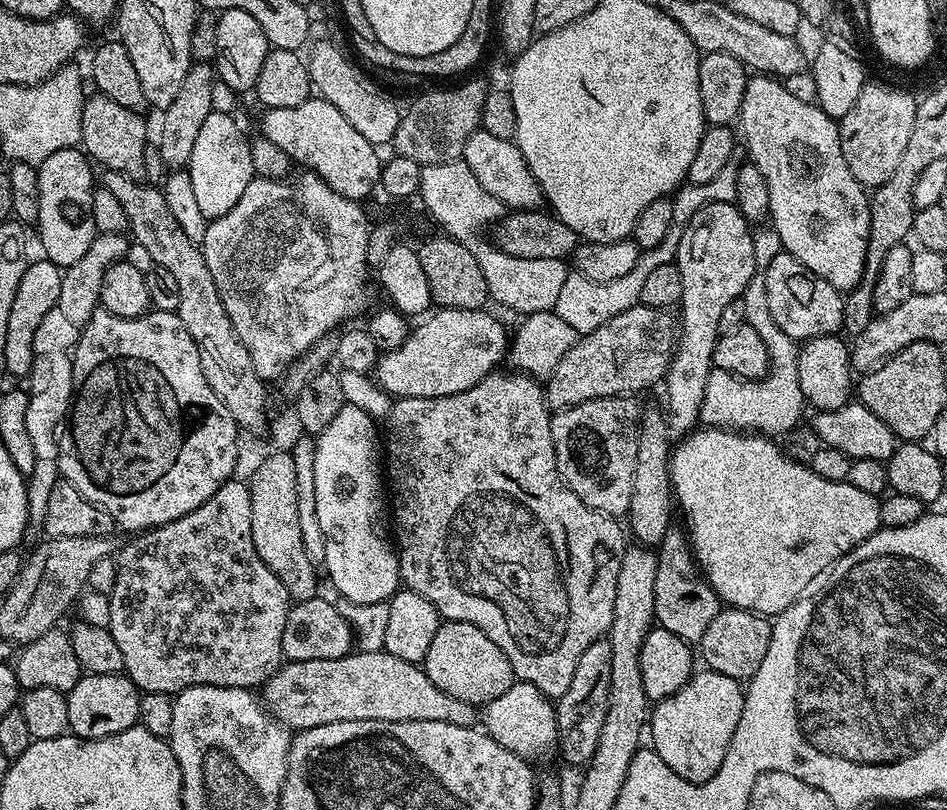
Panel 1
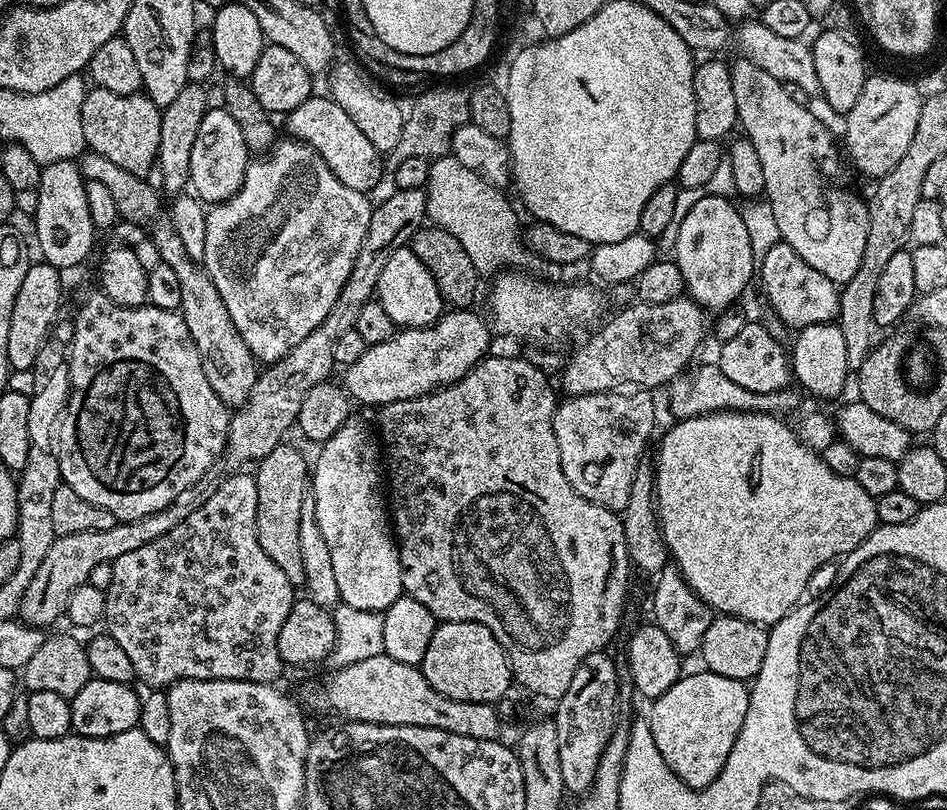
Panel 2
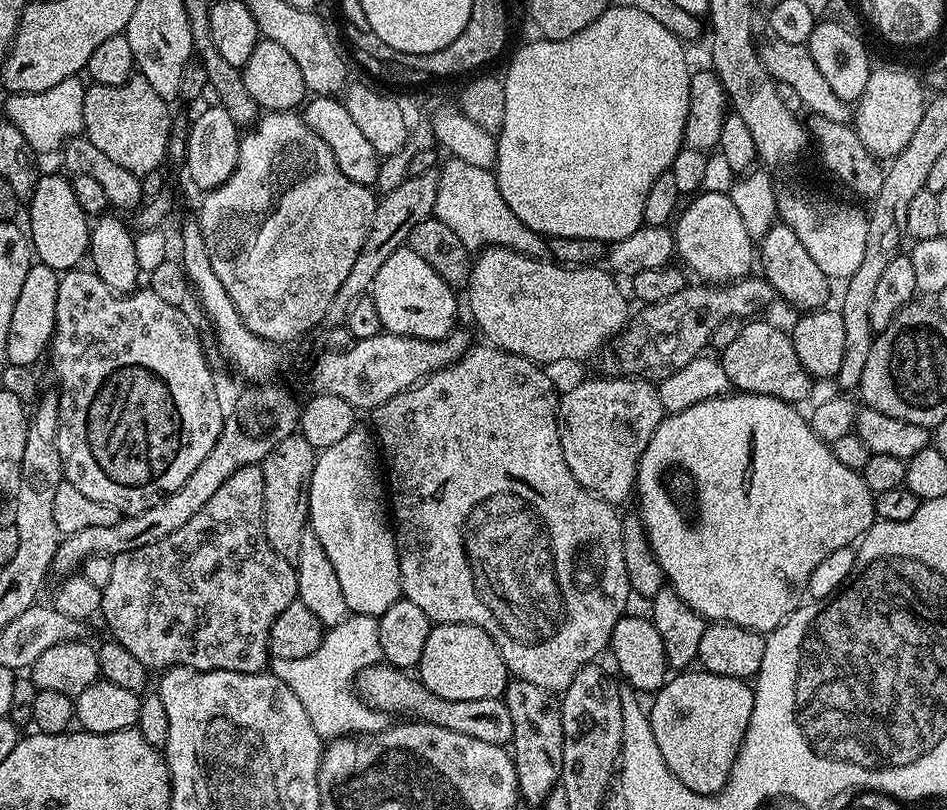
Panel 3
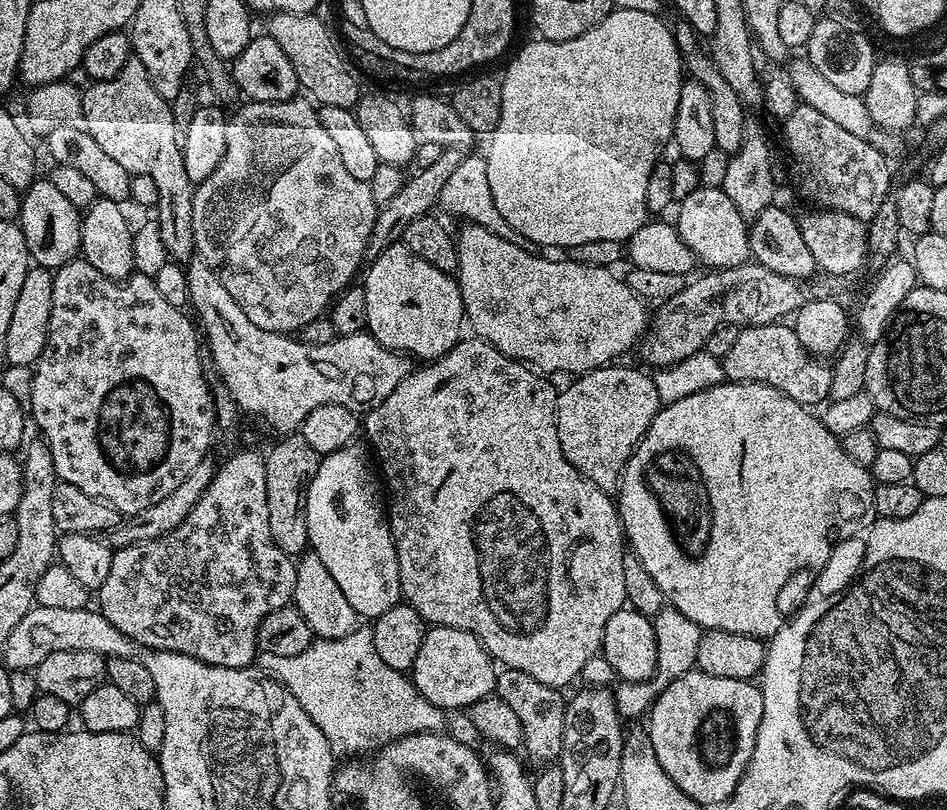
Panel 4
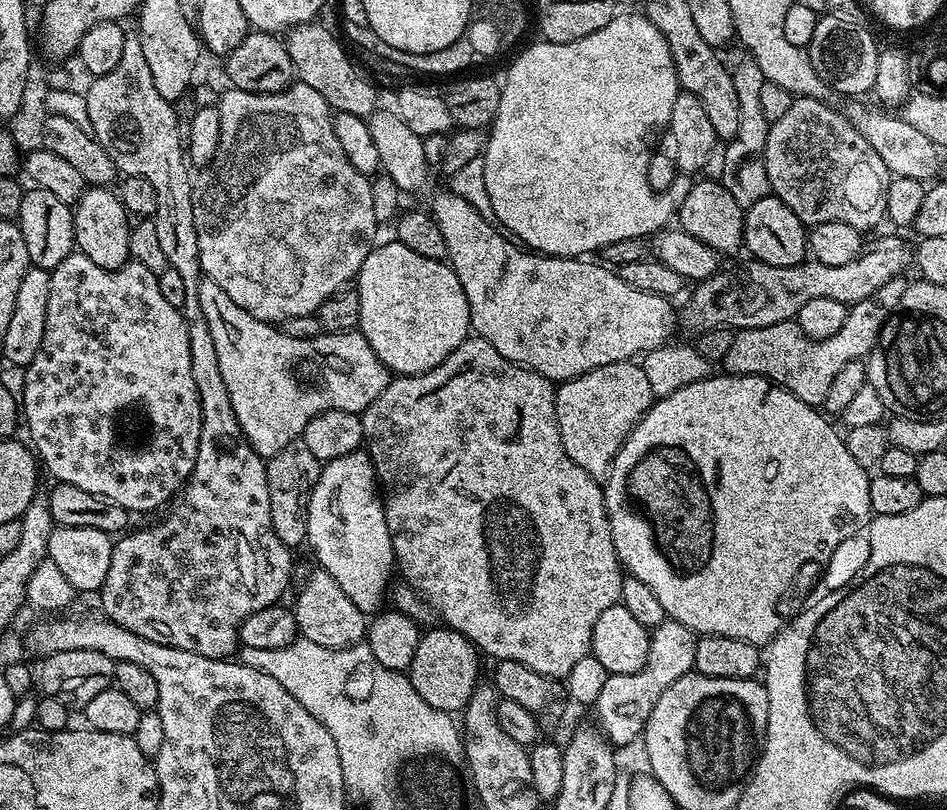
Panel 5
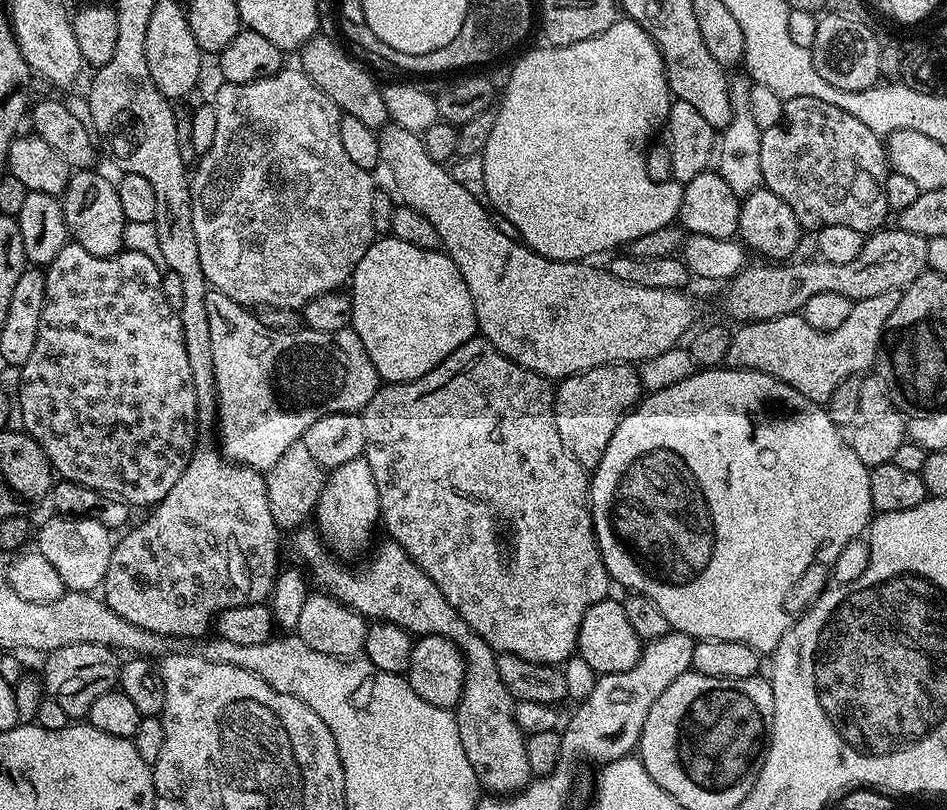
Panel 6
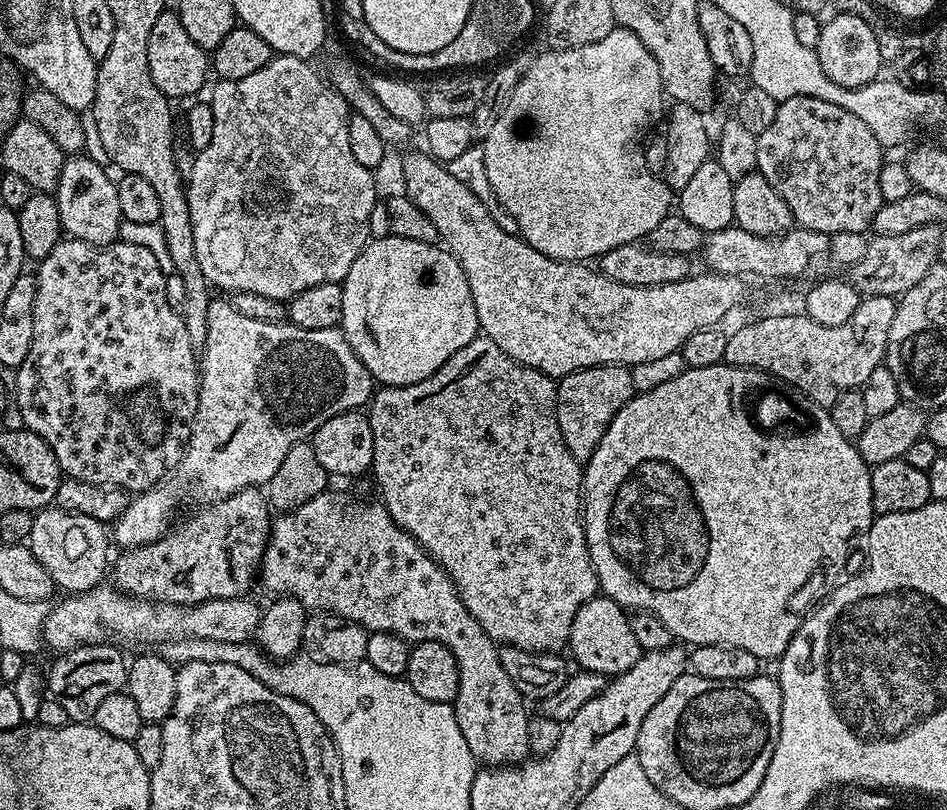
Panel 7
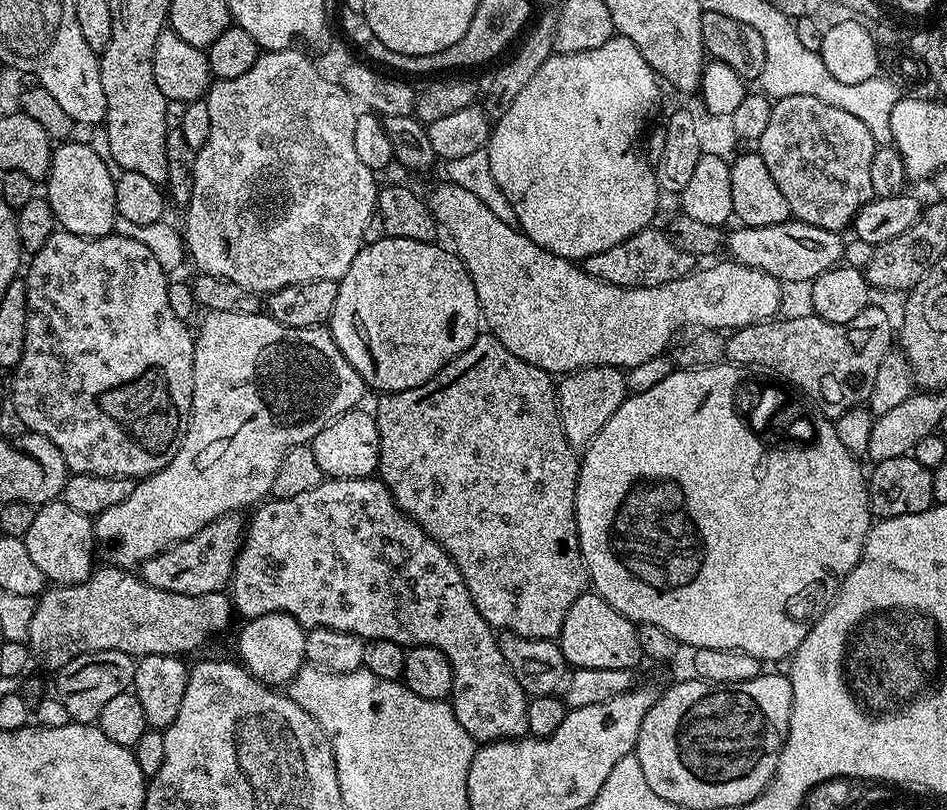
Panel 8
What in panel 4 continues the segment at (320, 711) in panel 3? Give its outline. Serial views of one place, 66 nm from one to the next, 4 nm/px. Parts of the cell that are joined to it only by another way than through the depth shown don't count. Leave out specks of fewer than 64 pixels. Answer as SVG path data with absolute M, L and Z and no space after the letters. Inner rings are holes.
M357 627L350 634L346 634L342 638L334 638L333 640L317 639L306 650L302 650L302 654L294 654L293 656L279 656L278 654L266 654L260 652L258 656L258 664L263 671L269 676L275 678L286 690L290 690L290 694L294 694L294 698L298 698L298 706L302 706L302 710L306 710L306 714L310 714L310 718L314 722L314 726L318 726L318 730L322 730L322 734L326 734L326 738L331 742L333 749L337 753L340 752L356 752L352 754L372 754L377 750L389 744L391 740L397 740L403 736L409 736L415 732L438 732L445 726L445 713L438 706L434 706L430 702L426 702L426 698L422 698L422 694L416 687L412 685L411 679L405 673L394 670L390 666L386 666L386 662L382 662L382 658L378 655L378 650L372 648L372 633Z

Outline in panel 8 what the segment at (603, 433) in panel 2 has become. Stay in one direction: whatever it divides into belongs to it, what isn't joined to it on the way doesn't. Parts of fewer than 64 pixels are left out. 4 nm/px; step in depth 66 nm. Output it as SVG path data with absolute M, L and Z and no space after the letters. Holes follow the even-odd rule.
M595 364L589 368L579 368L576 372L567 373L559 381L556 389L556 402L560 406L560 421L562 430L568 439L568 445L573 450L583 450L614 418L614 410L622 406L622 402L629 395L628 382L625 373L618 368L611 368L609 364Z

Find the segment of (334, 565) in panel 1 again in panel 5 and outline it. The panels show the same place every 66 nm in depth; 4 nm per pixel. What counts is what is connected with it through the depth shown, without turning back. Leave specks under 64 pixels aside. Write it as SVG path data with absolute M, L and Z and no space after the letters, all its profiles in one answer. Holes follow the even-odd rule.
M357 450L350 454L342 454L342 458L334 458L321 467L318 482L310 494L306 544L307 547L312 547L312 552L316 555L315 563L325 568L330 578L334 578L338 586L342 586L346 598L350 598L350 602L354 602L358 610L365 614L376 614L385 607L386 597L393 583L392 572L394 576L396 555L390 538L390 526L386 526L380 481L376 479L376 467L372 465L372 459L368 457L367 451Z

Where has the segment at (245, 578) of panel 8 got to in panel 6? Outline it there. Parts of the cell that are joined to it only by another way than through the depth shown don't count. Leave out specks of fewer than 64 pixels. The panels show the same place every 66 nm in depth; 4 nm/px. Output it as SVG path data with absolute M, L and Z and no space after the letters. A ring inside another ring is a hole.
M315 527L297 528L291 536L295 563L306 569L317 589L342 601L347 608L353 608L369 621L402 626L402 630L416 638L441 636L458 646L464 656L464 685L454 715L462 750L466 750L466 758L470 758L470 766L474 766L481 789L492 794L523 792L533 774L526 758L525 733L521 732L512 713L514 697L498 675L498 654L487 642L478 638L470 626L466 626L458 610L442 598L442 590L434 586L430 577L409 558L406 550L402 550L398 542L384 538L381 544L379 541L375 545L361 568L348 569L344 565L347 563L341 562L329 551Z

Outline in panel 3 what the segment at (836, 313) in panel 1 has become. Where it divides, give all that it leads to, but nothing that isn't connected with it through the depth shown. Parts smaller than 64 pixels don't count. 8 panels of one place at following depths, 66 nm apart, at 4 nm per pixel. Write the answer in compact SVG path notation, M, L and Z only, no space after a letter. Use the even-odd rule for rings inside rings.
M782 222L773 224L772 229L765 234L763 240L758 244L758 264L762 269L762 275L777 297L780 296L788 304L800 308L796 310L815 310L823 308L829 303L828 287L830 281L828 275L818 270L814 258L806 251L806 246L798 239L798 234L790 230Z

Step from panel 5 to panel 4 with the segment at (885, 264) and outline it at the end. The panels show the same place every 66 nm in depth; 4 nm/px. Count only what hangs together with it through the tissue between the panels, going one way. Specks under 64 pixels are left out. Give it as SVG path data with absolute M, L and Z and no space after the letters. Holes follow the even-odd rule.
M755 262L739 264L733 268L718 268L708 270L697 280L689 279L674 298L665 304L659 305L651 317L648 330L644 333L639 345L638 353L648 364L653 364L653 369L669 368L672 364L682 362L682 358L690 358L690 354L704 351L706 338L718 330L718 326L736 324L742 328L775 324L791 317L806 302L811 300L826 300L833 295L837 281L827 274L817 275L815 278L800 279L795 276L774 274L774 270L766 270L766 266Z

